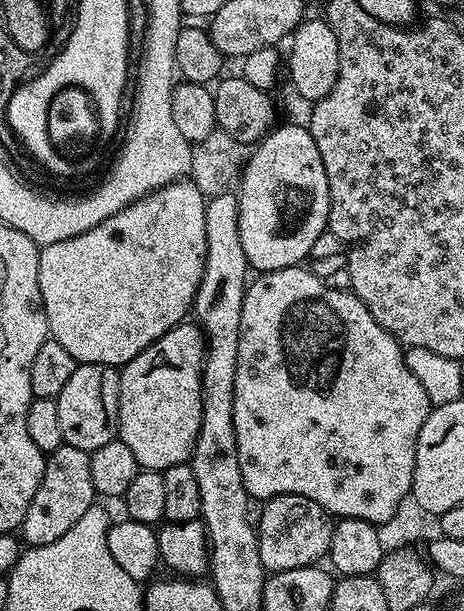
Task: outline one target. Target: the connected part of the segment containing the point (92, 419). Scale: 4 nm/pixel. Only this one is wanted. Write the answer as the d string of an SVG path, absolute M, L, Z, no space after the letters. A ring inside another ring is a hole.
M78 364L75 374L57 397L59 427L63 429L66 444L91 453L99 446L118 439L119 433L119 382L121 373L111 364Z

